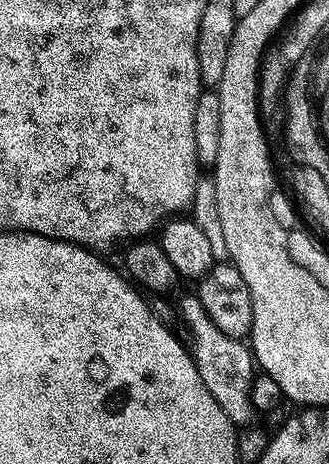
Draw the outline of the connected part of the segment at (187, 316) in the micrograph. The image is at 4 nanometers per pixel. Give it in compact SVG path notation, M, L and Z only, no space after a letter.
M194 293L187 294L177 302L178 321L187 333L185 345L191 352L191 359L195 361L197 372L201 380L205 380L205 388L209 388L213 400L221 404L221 412L229 416L229 420L239 428L252 421L251 409L251 380L257 373L257 363L246 341L227 336L213 324L209 312L201 304L201 300Z

